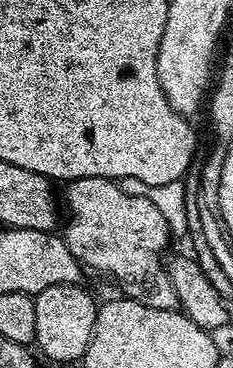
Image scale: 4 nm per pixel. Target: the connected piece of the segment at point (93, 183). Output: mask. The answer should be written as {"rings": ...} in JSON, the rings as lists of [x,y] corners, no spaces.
{"rings":[[[83,177],[72,180],[63,195],[63,207],[69,210],[69,220],[65,223],[63,238],[67,249],[75,253],[82,268],[98,271],[109,279],[114,279],[121,286],[122,296],[139,301],[151,309],[178,310],[175,289],[171,285],[171,277],[167,266],[167,254],[171,232],[167,221],[163,221],[163,213],[147,201],[147,197],[135,197],[121,191],[120,186],[112,179],[103,177]]]}

